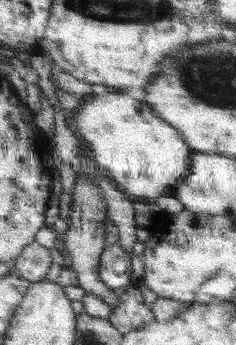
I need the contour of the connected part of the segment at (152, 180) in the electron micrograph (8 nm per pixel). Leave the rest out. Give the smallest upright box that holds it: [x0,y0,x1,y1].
[76,91,197,199]

